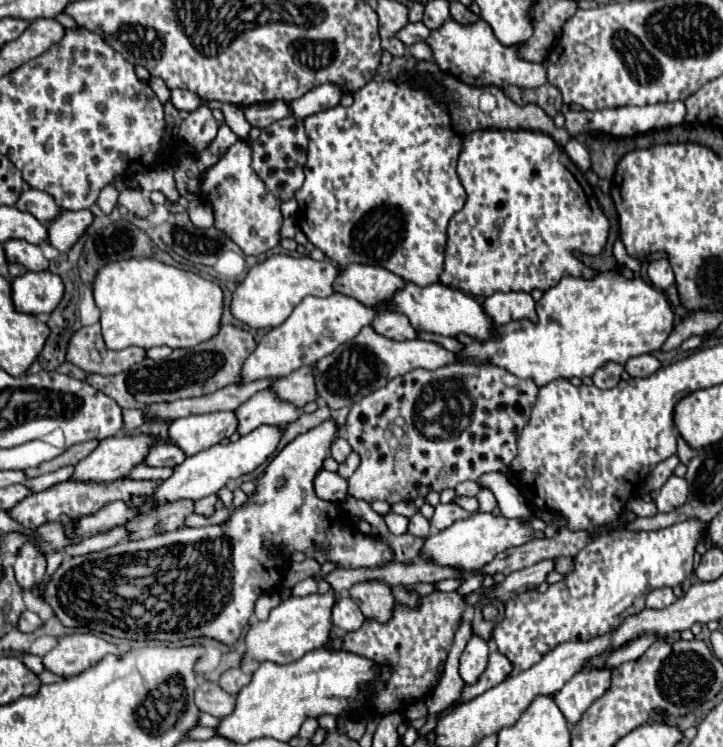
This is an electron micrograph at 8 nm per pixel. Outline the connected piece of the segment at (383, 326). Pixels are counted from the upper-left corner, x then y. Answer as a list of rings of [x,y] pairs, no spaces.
[[[398,311],[380,313],[374,319],[372,329],[376,329],[376,333],[380,333],[380,335],[384,335],[388,339],[396,339],[396,341],[416,339],[416,331],[412,329],[412,325],[408,325],[408,317],[404,317]]]

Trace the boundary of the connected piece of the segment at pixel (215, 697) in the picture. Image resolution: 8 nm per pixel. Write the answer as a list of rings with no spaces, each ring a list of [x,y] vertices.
[[[200,681],[194,693],[194,703],[200,711],[210,713],[214,717],[226,717],[234,709],[234,695],[228,695],[224,689],[220,689],[218,683],[212,681]]]

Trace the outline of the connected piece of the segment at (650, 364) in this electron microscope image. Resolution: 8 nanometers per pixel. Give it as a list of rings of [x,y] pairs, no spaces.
[[[644,353],[640,357],[628,359],[624,367],[626,367],[626,371],[628,371],[630,377],[650,377],[652,373],[656,373],[662,367],[662,363],[654,355]]]

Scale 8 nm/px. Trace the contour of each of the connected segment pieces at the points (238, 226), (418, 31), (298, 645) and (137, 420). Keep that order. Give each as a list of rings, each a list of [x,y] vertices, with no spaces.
[[[238,139],[226,155],[208,169],[202,179],[202,193],[214,207],[216,223],[214,227],[224,231],[244,255],[262,255],[280,243],[280,201],[266,189],[260,177],[252,169],[252,151],[250,145]]]
[[[410,23],[406,27],[402,27],[396,37],[404,43],[404,45],[412,45],[416,41],[426,41],[430,35],[430,29],[424,23]]]
[[[334,591],[326,595],[306,595],[306,597],[288,597],[278,607],[270,611],[266,621],[256,621],[250,625],[246,633],[246,651],[244,657],[254,659],[258,663],[276,661],[284,665],[284,661],[296,661],[296,657],[304,657],[308,649],[320,649],[330,637],[332,629],[332,605],[336,603]]]
[[[124,409],[124,433],[132,431],[144,423],[146,423],[146,419],[140,409]]]

